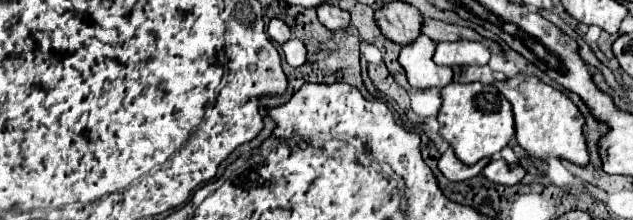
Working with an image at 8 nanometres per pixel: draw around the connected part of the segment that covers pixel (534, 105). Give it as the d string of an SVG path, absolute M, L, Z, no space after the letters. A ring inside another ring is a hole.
M528 74L518 88L514 88L514 76L506 78L502 82L494 82L494 86L508 98L514 110L514 130L518 144L536 158L564 158L572 164L586 166L588 164L588 150L586 150L586 138L582 134L584 116L576 108L576 104L560 90L544 84L538 76Z

